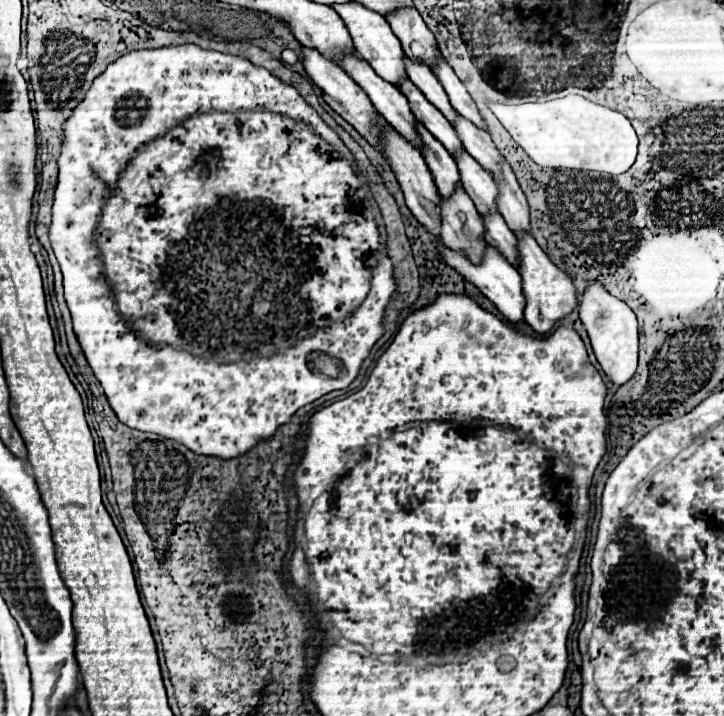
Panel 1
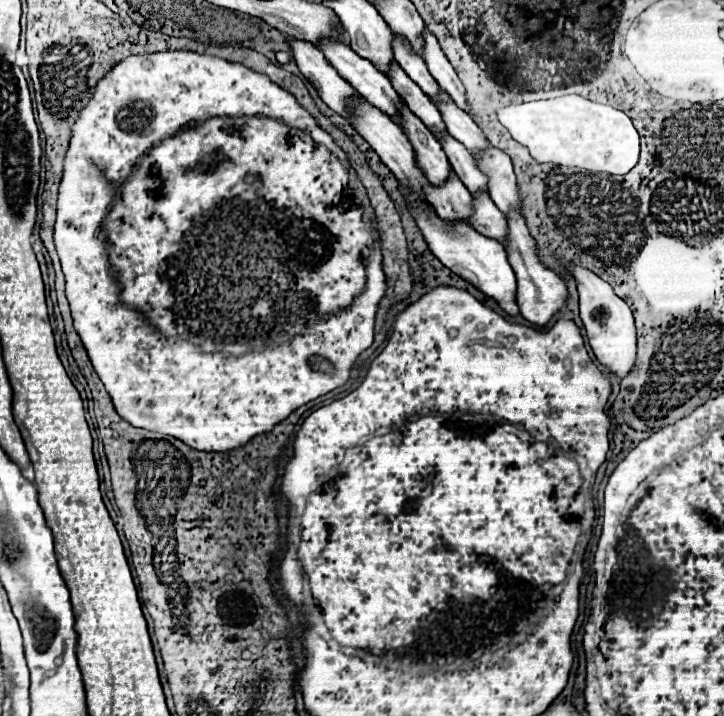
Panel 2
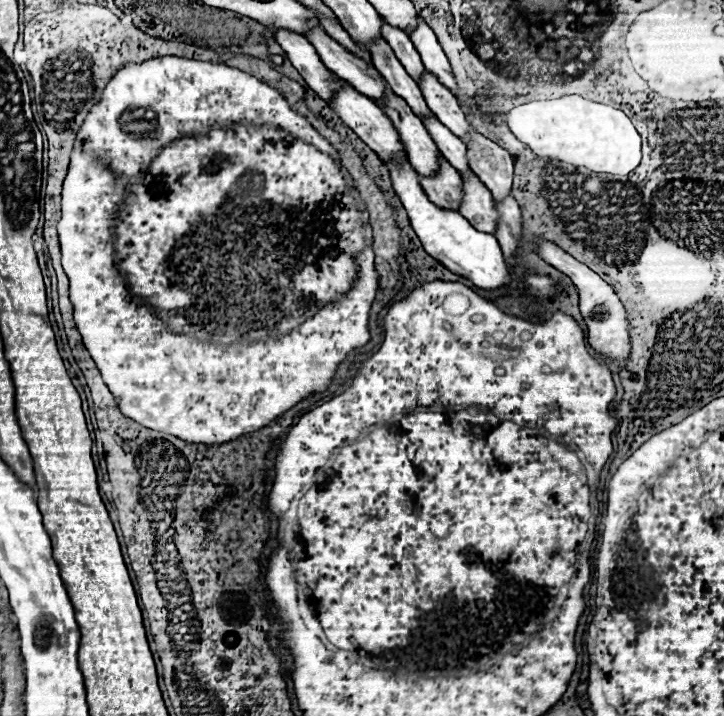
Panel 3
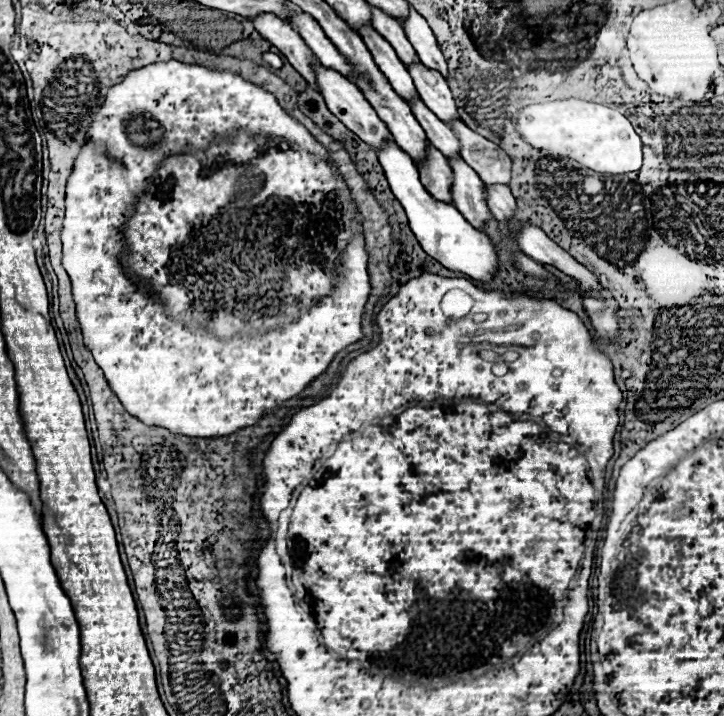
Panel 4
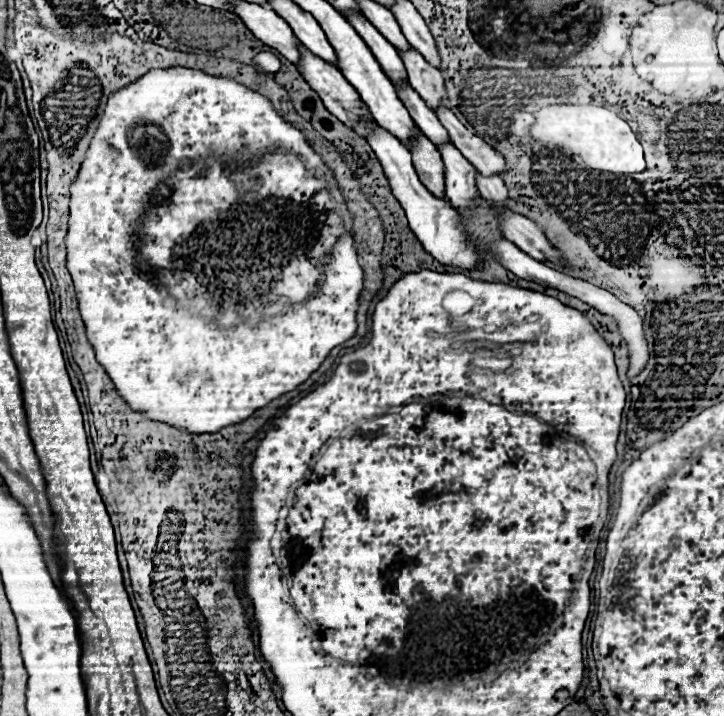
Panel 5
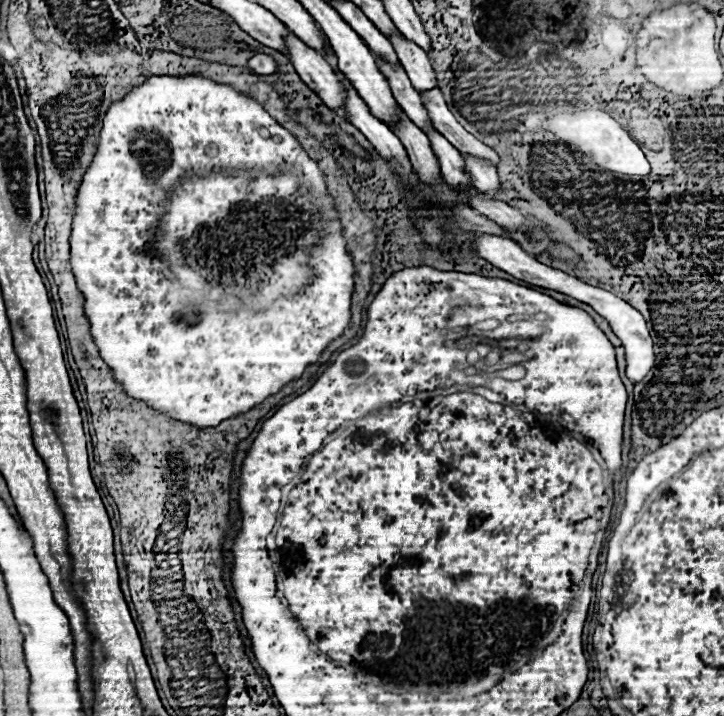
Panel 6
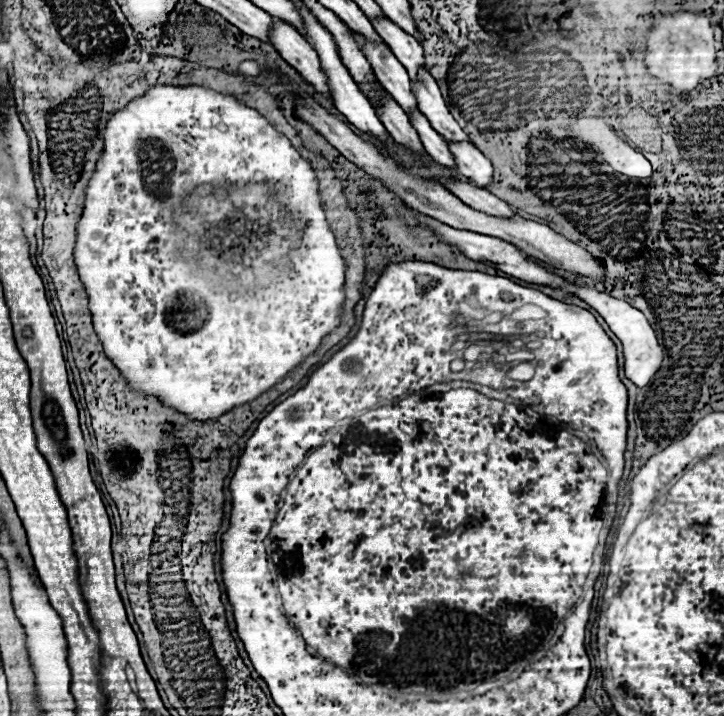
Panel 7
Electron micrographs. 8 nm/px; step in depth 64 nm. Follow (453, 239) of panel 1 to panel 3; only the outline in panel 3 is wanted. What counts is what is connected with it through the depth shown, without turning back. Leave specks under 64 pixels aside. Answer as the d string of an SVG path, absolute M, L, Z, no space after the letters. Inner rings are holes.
M440 156L440 168L432 176L420 178L422 188L426 190L428 198L446 210L458 210L462 188L460 188L460 174L446 162L446 158Z

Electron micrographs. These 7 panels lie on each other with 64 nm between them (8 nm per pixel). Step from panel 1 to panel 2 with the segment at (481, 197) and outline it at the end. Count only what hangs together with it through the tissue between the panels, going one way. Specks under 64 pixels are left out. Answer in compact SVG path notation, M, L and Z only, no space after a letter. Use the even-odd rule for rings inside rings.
M442 134L442 136L436 136L436 138L442 144L442 150L446 152L452 170L466 184L466 188L470 192L474 192L474 190L488 190L486 176L476 168L476 162L474 162L472 154L464 148L464 144L460 144L450 134Z

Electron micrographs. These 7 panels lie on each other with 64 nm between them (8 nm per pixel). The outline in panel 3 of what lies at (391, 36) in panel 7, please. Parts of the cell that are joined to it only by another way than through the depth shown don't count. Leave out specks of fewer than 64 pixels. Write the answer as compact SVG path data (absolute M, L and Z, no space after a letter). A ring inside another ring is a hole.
M424 72L420 76L418 84L420 84L422 96L424 96L428 108L434 110L436 118L446 128L450 128L458 138L466 138L466 134L472 132L472 126L466 120L466 116L462 114L454 94L432 72Z

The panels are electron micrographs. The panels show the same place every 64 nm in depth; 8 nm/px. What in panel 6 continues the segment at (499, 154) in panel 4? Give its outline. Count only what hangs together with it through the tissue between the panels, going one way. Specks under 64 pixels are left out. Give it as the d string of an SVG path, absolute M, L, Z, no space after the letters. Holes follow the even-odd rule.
M432 88L432 90L426 90L426 92L420 92L422 94L422 104L434 124L434 128L450 142L454 144L460 152L466 152L466 154L478 154L480 158L486 158L492 166L498 164L498 156L494 154L494 150L490 150L486 144L482 144L480 140L476 140L472 134L468 134L458 122L456 118L452 116L452 112L448 110L444 98L442 98L442 92L440 88Z

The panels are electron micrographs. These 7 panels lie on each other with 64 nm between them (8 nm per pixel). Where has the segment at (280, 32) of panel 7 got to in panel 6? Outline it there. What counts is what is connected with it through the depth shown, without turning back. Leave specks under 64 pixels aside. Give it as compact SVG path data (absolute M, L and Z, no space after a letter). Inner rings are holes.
M288 32L284 36L284 44L298 76L324 100L326 106L330 106L338 116L346 118L346 112L342 110L342 98L346 92L342 90L342 84L338 82L338 76L326 58L306 46L294 32Z

